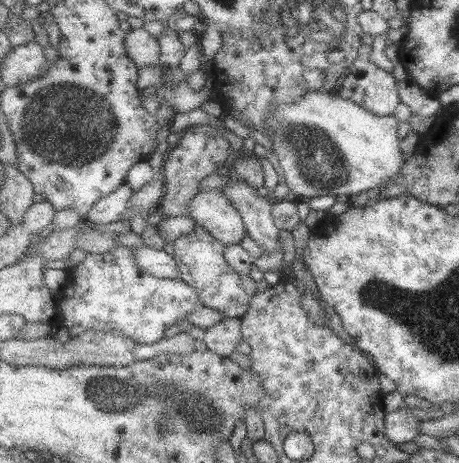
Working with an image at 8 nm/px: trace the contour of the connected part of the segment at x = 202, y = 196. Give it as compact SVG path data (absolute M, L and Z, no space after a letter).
M221 189L200 191L192 198L188 210L198 226L210 232L213 238L227 246L240 245L244 236L248 236L245 221L232 201Z

